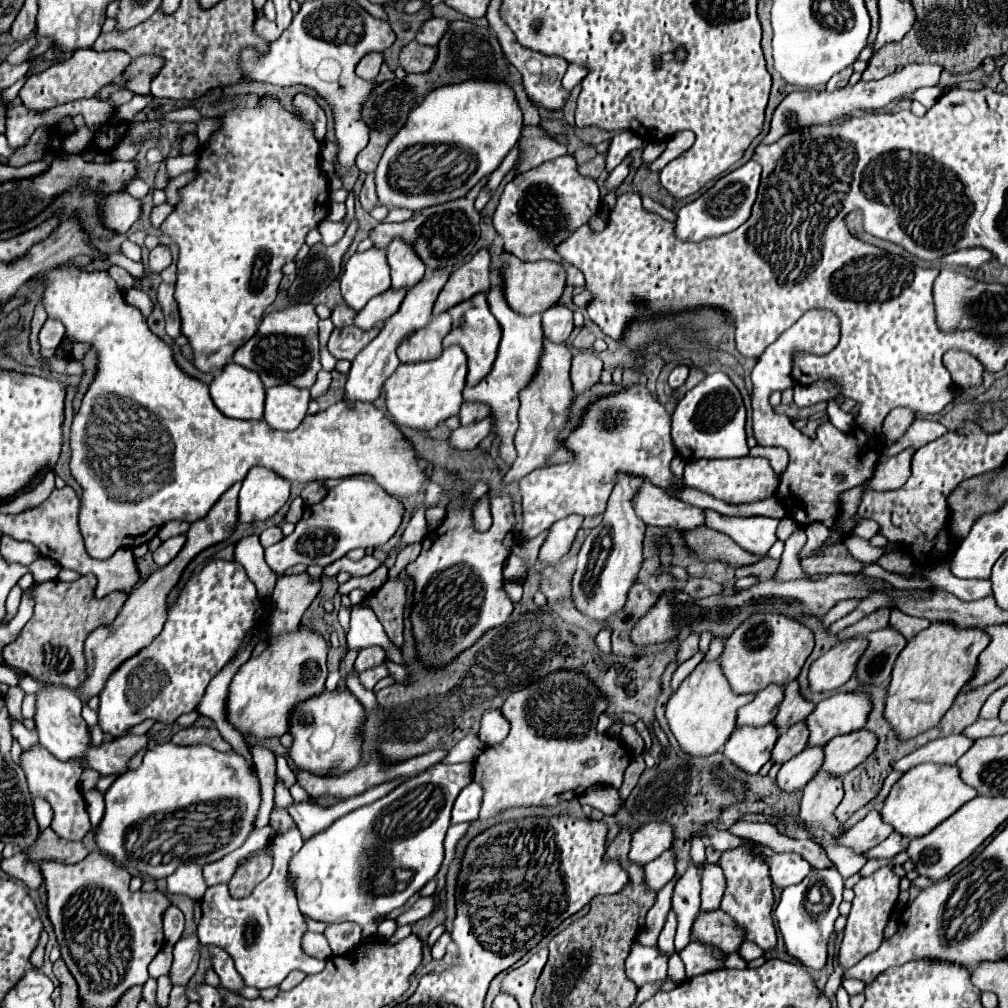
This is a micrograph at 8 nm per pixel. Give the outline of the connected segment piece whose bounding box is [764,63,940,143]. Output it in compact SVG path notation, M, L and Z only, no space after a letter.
M914 63L904 67L902 71L896 71L880 81L858 81L856 85L846 85L842 89L836 89L832 93L816 89L816 93L790 93L786 99L780 103L780 107L774 111L770 133L766 135L764 143L774 143L782 135L794 131L794 129L804 129L810 125L826 125L832 123L834 119L848 117L854 111L868 111L868 109L884 109L890 105L894 99L900 99L906 93L912 93L918 87L924 85L938 85L940 83L940 67L934 63Z

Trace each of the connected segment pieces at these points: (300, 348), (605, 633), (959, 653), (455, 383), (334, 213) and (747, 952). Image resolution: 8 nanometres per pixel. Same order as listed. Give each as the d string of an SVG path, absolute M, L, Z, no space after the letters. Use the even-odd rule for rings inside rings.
M288 305L268 313L260 323L258 333L234 353L232 361L256 371L266 389L284 383L310 389L316 381L316 373L322 369L318 361L318 315L314 305Z
M604 628L595 639L596 644L603 653L611 652L611 629Z
M930 623L928 629L908 641L892 669L884 711L884 717L902 739L916 737L940 721L940 715L952 707L960 689L972 679L978 665L976 655L980 655L988 643L990 635L984 629L960 629L954 623Z
M452 345L442 351L440 357L420 363L400 363L396 371L386 379L386 407L396 423L410 429L434 429L442 419L458 415L464 399L462 389L466 385L468 357L460 347Z
M330 203L330 209L324 217L324 221L334 221L334 223L340 223L346 219L346 205L344 203Z
M744 941L738 953L740 953L746 961L752 961L752 959L758 959L758 957L764 955L764 951L762 951L756 943L752 943L752 941Z

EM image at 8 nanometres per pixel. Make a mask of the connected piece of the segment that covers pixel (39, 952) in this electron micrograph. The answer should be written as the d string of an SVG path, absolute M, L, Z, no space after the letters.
M42 933L40 943L38 943L36 951L32 953L32 965L34 965L36 969L42 969L42 965L44 965L44 947L46 947L46 943L48 943L48 935Z

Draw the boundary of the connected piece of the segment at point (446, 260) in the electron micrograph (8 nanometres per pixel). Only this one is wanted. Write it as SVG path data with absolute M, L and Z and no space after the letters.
M484 177L480 183L476 183L476 187L472 187L466 193L466 197L422 209L404 223L380 223L370 233L370 237L374 239L374 245L386 247L386 243L390 243L390 239L402 237L404 241L414 245L416 253L420 255L420 259L426 263L428 269L440 269L446 265L454 267L454 263L458 265L462 259L466 259L472 253L472 249L480 237L480 213L474 209L474 199L476 199L478 191L486 185L486 181L488 181L488 177Z

